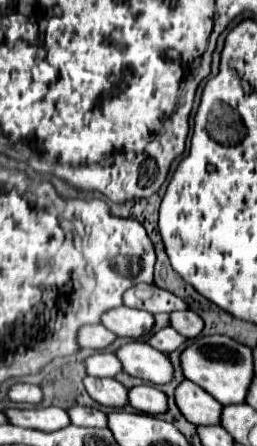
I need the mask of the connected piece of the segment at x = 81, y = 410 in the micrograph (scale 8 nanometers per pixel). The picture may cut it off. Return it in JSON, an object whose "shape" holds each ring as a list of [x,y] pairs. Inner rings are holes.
{"shape":[[[75,406],[67,410],[71,416],[71,424],[75,426],[93,426],[93,428],[107,428],[107,414],[87,406]]]}

